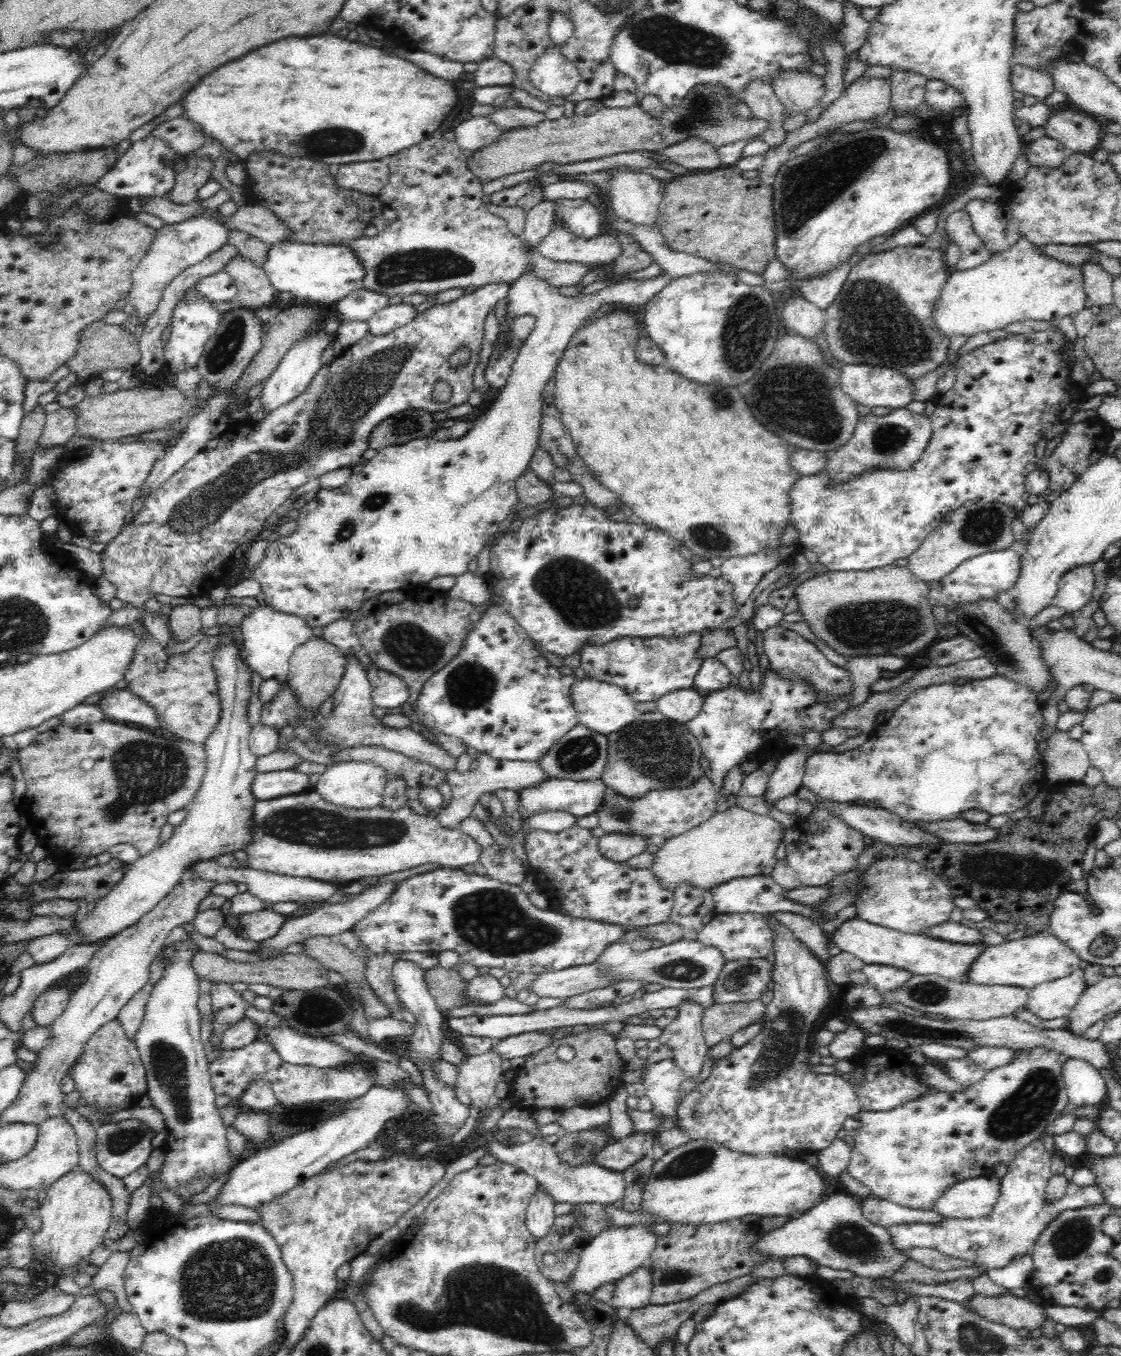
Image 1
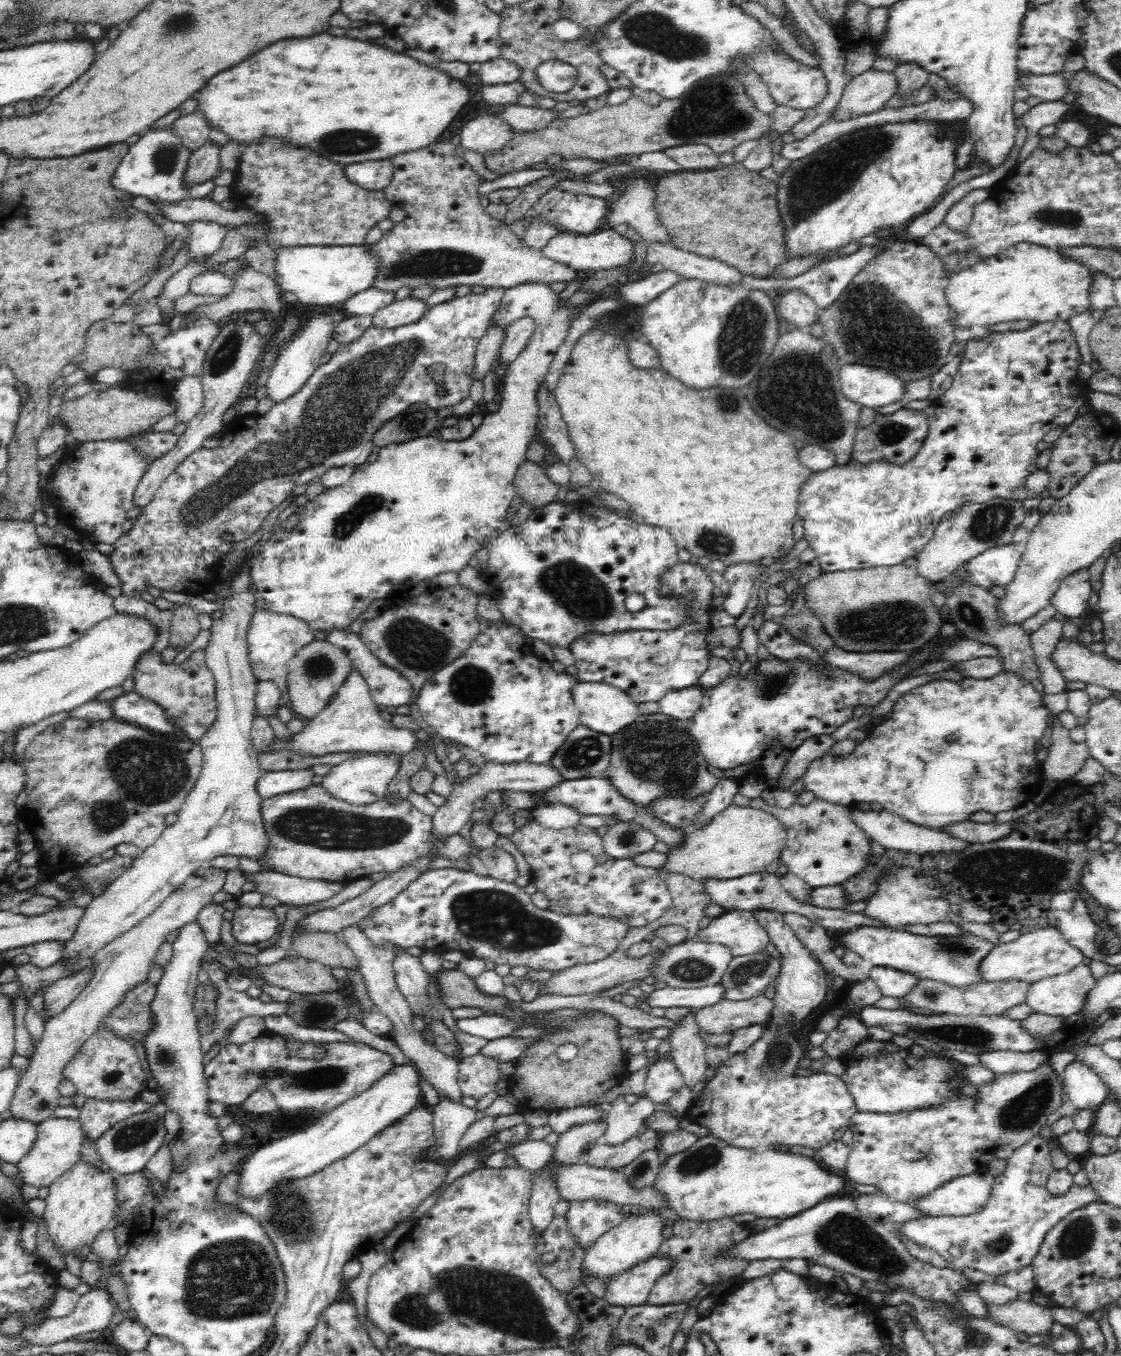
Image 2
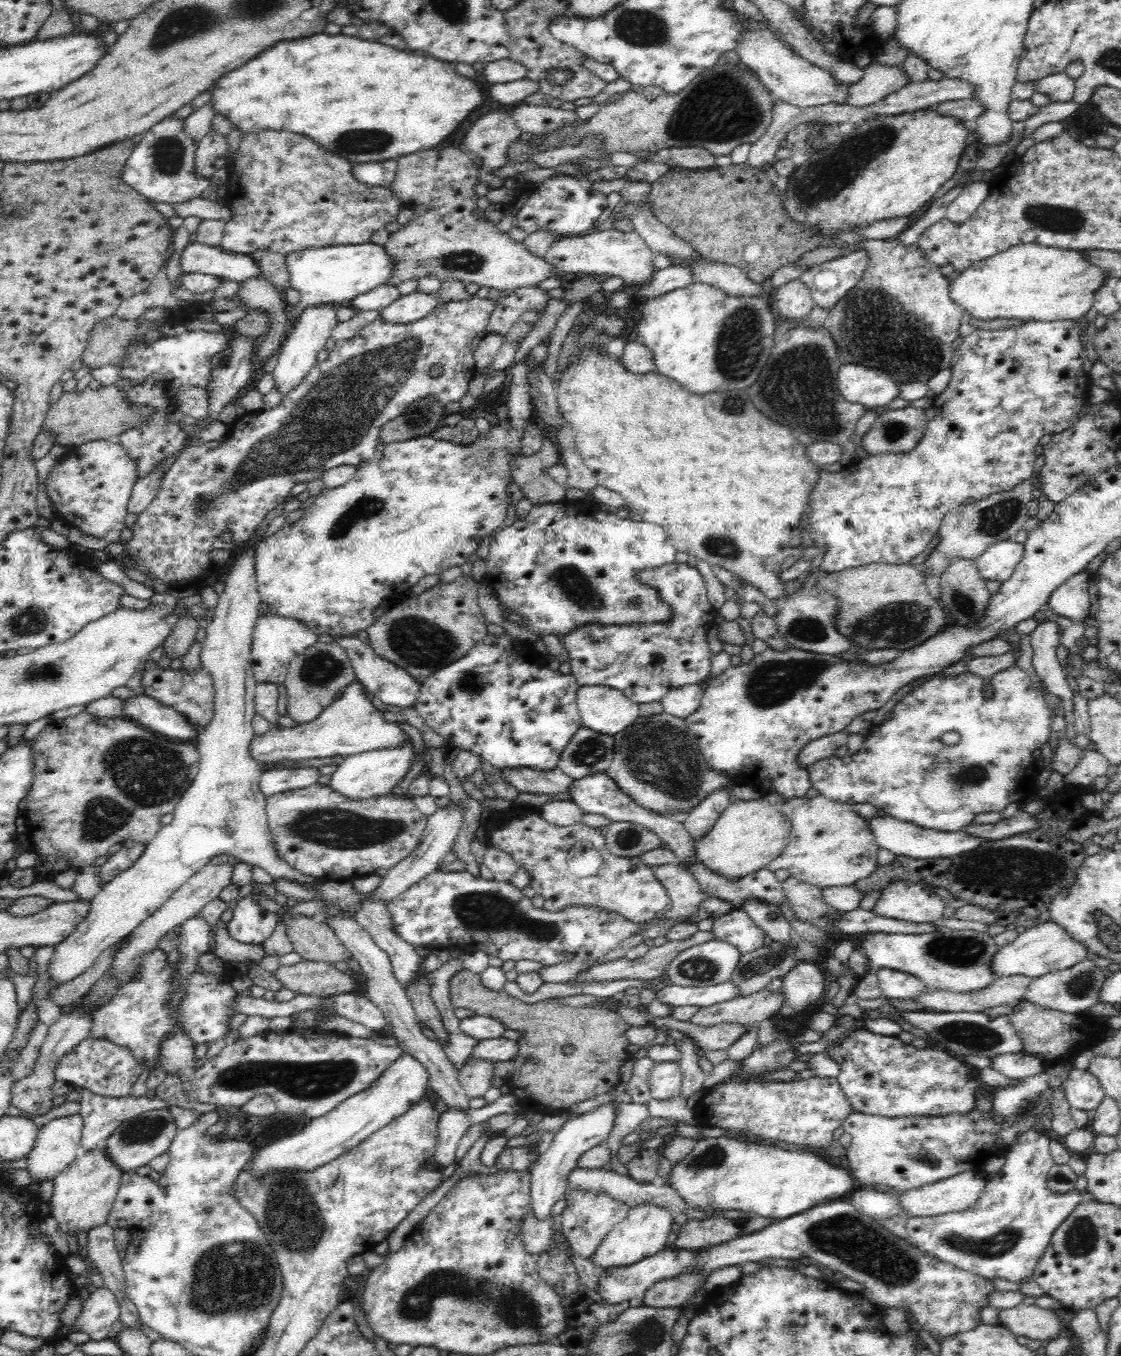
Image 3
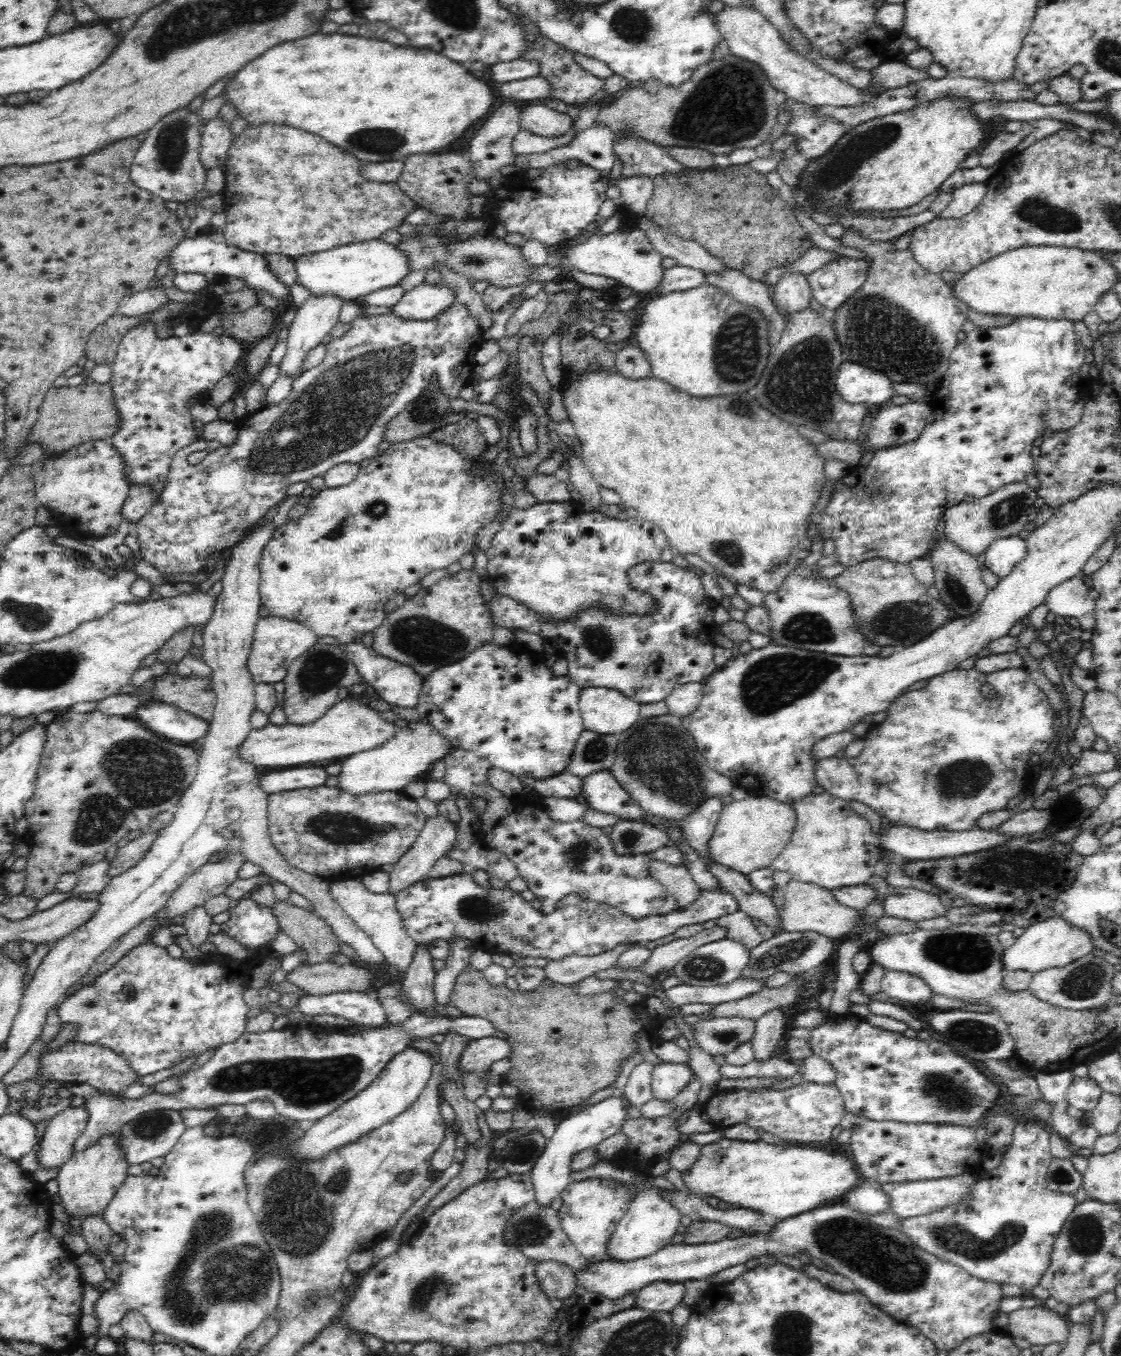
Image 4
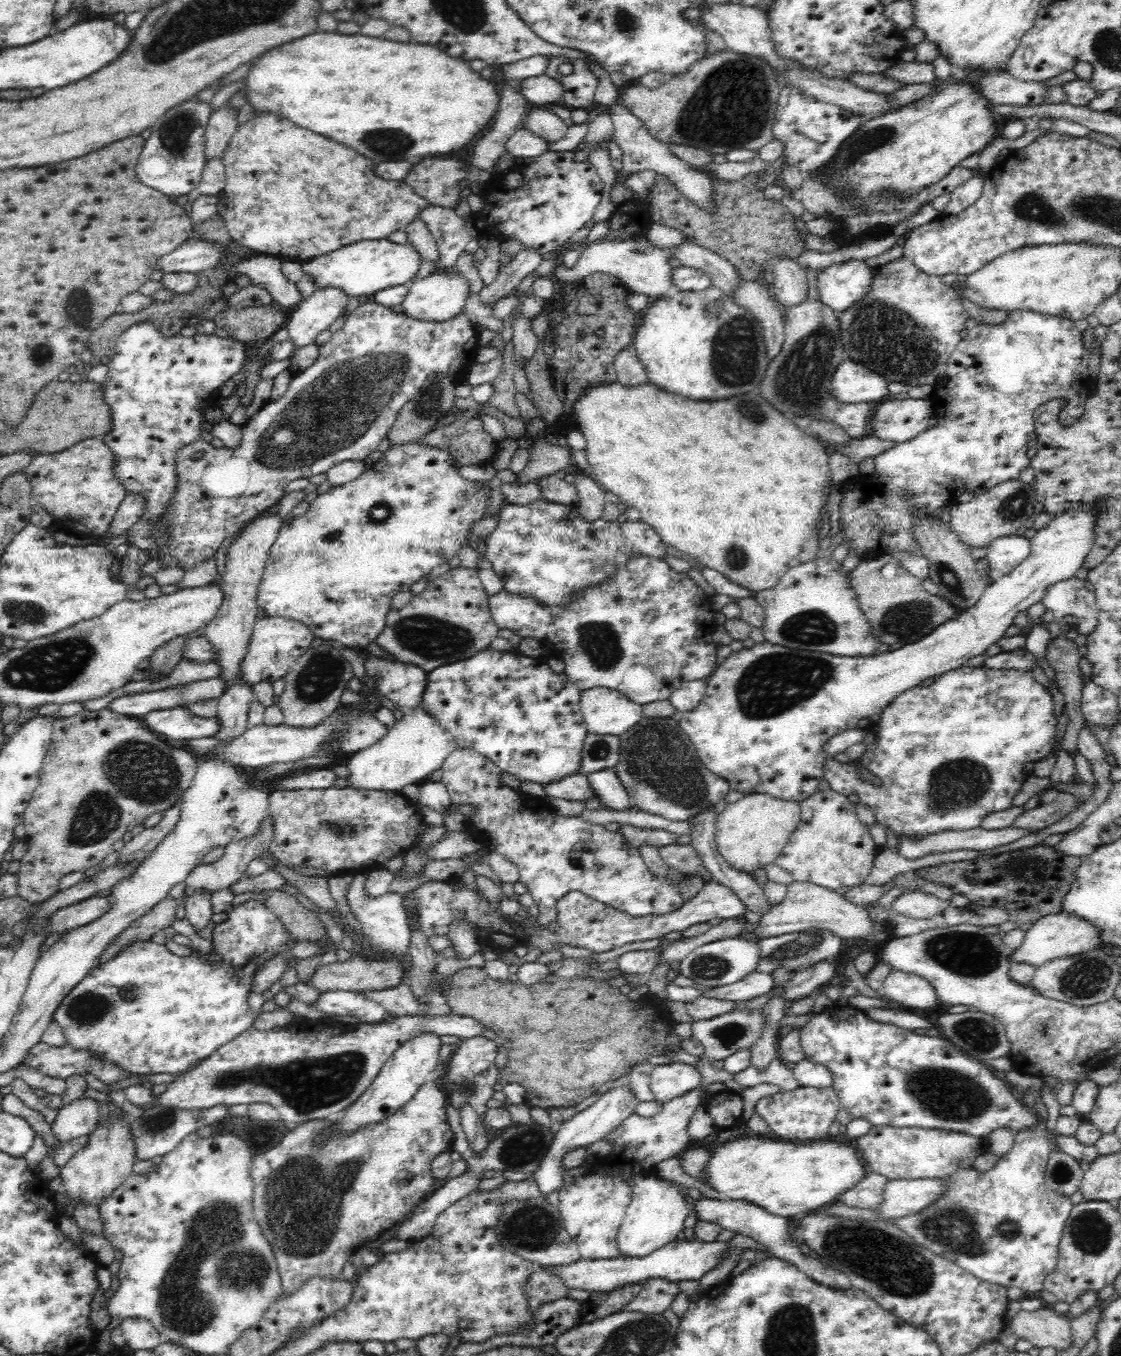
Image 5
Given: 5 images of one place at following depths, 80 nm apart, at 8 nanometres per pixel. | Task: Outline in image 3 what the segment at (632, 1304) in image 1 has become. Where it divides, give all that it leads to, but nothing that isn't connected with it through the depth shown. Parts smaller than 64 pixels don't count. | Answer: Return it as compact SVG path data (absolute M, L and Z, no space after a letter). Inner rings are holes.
M839 1199L697 1253L663 1249L632 1266L600 1272L602 1275L596 1293L606 1303L628 1301L642 1305L646 1291L660 1280L675 1278L693 1269L710 1275L724 1267L758 1263L769 1258L794 1261L812 1258L816 1263L863 1284L865 1289L862 1295L872 1305L910 1310L933 1338L976 1328L981 1322L978 1310L980 1306L988 1304L988 1294L995 1289L988 1279L925 1256L921 1249L906 1243L876 1219L856 1211L850 1199Z

